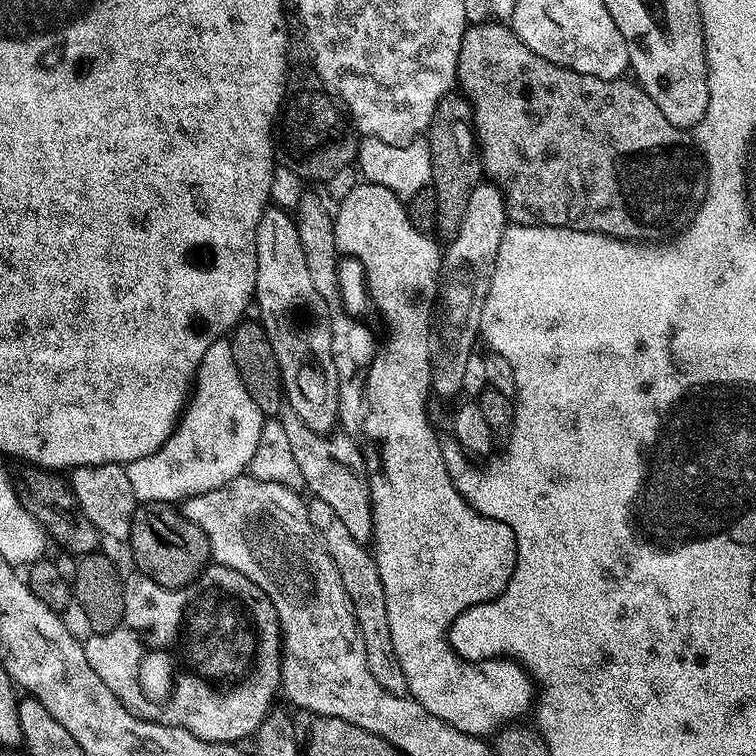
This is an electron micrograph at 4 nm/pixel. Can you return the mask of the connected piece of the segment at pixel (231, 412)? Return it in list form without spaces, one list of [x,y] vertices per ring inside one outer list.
[[[231,339],[215,340],[202,358],[196,372],[194,391],[185,407],[184,415],[172,431],[171,438],[154,454],[146,454],[146,458],[138,458],[126,466],[126,478],[130,478],[130,486],[134,489],[137,501],[146,504],[170,504],[181,498],[218,490],[234,478],[245,475],[250,458],[254,458],[254,450],[258,450],[258,438],[262,435],[265,419],[264,412],[258,410],[254,398],[250,398],[246,391],[246,382],[242,382],[238,366],[234,366]]]

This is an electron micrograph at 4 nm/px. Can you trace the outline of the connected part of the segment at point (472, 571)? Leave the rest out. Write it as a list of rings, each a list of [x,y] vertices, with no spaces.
[[[360,182],[356,188],[351,190],[350,194],[346,195],[344,200],[339,201],[338,207],[334,212],[334,242],[336,243],[336,249],[345,257],[353,256],[354,259],[360,260],[361,266],[364,267],[364,276],[368,279],[369,286],[372,287],[372,300],[376,303],[376,308],[380,311],[380,316],[384,319],[385,326],[388,327],[388,337],[382,340],[375,358],[372,359],[372,366],[368,369],[366,411],[364,414],[364,427],[362,429],[362,436],[368,439],[368,445],[365,443],[362,451],[364,453],[364,463],[368,465],[368,489],[372,499],[372,538],[370,548],[376,558],[378,574],[382,578],[382,590],[386,594],[386,614],[390,622],[390,638],[392,639],[391,653],[395,656],[402,674],[406,674],[408,695],[413,700],[417,700],[426,710],[430,710],[430,714],[434,714],[434,718],[442,718],[442,722],[462,730],[466,734],[484,738],[489,734],[495,733],[501,726],[523,717],[520,715],[527,708],[529,711],[533,707],[534,686],[531,682],[531,677],[519,664],[503,658],[495,660],[464,660],[452,648],[452,644],[448,640],[448,632],[452,628],[453,622],[463,612],[467,612],[470,606],[478,606],[479,604],[485,604],[488,600],[498,598],[506,590],[516,565],[516,539],[514,538],[514,530],[510,530],[510,526],[506,526],[506,522],[498,522],[494,518],[479,516],[464,501],[462,494],[458,494],[458,490],[446,470],[446,462],[444,461],[445,449],[443,447],[440,448],[440,440],[436,437],[436,432],[432,429],[431,422],[428,421],[428,396],[430,397],[432,392],[432,325],[434,323],[434,305],[438,300],[437,293],[436,296],[432,293],[432,284],[428,280],[433,279],[435,281],[437,279],[442,259],[441,245],[436,245],[431,240],[432,238],[427,232],[414,230],[414,226],[408,217],[405,201],[401,200],[400,197],[393,194],[390,190],[386,190],[386,186]]]

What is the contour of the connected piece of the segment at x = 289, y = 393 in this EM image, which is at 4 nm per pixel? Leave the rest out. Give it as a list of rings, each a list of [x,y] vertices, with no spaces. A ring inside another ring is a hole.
[[[269,206],[264,209],[256,231],[256,253],[258,254],[258,274],[256,275],[254,304],[257,309],[261,308],[261,312],[258,313],[259,319],[262,321],[264,329],[268,332],[270,342],[274,346],[274,354],[278,358],[278,366],[284,379],[284,393],[287,403],[290,402],[291,411],[302,418],[311,429],[321,434],[327,433],[338,422],[338,370],[334,366],[334,354],[332,353],[332,316],[328,313],[328,307],[322,298],[322,294],[318,294],[318,289],[314,287],[314,281],[310,279],[310,269],[306,266],[306,253],[302,251],[302,238],[298,238],[298,226],[293,213],[289,209],[279,206]]]

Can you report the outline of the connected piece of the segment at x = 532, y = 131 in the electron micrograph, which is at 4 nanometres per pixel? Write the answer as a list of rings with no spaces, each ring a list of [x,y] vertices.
[[[489,22],[487,24],[471,25],[464,32],[462,38],[462,50],[458,50],[458,66],[456,67],[456,84],[463,97],[468,100],[472,107],[472,127],[475,128],[476,142],[480,150],[480,163],[482,172],[491,183],[495,184],[496,189],[504,196],[504,214],[512,224],[521,224],[522,226],[542,226],[543,228],[573,228],[574,230],[582,230],[583,232],[601,232],[607,236],[617,236],[620,240],[631,240],[633,242],[648,242],[653,238],[660,238],[663,232],[675,233],[677,230],[687,228],[688,223],[696,216],[696,211],[700,209],[700,203],[704,200],[704,195],[708,189],[708,173],[704,166],[704,161],[697,149],[694,147],[694,140],[685,129],[674,126],[674,122],[666,119],[666,114],[662,114],[662,110],[658,110],[658,106],[654,106],[654,98],[650,98],[650,94],[646,94],[646,90],[641,88],[639,84],[628,78],[619,80],[603,80],[597,76],[590,74],[582,74],[575,72],[569,68],[563,68],[560,64],[542,58],[538,54],[534,54],[534,50],[530,50],[530,46],[526,46],[526,42],[522,42],[522,38],[518,38],[518,34],[512,31],[511,27],[504,22]]]

